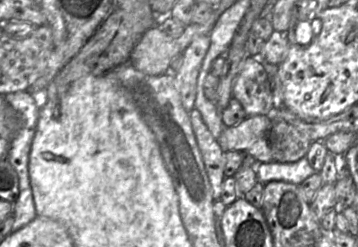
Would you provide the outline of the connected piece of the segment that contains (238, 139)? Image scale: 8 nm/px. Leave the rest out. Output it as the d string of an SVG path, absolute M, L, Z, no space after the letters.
M267 115L246 117L241 123L225 127L217 139L224 152L246 151L259 163L272 162L268 140L271 119Z

